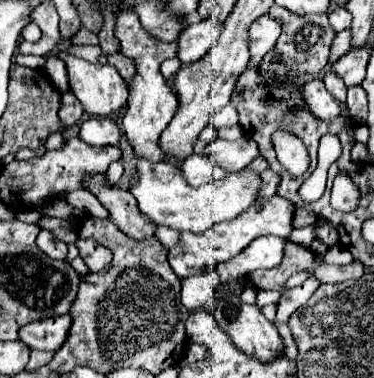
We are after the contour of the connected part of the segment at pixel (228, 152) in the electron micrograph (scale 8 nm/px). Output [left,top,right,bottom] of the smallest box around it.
[204,137,258,173]

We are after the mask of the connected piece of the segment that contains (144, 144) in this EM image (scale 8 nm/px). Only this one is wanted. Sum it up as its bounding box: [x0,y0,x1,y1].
[114,13,178,161]

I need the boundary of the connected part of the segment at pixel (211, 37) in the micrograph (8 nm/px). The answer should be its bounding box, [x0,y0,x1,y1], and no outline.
[178,21,222,65]

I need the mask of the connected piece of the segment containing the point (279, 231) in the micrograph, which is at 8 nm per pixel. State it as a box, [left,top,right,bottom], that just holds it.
[168,195,296,277]

